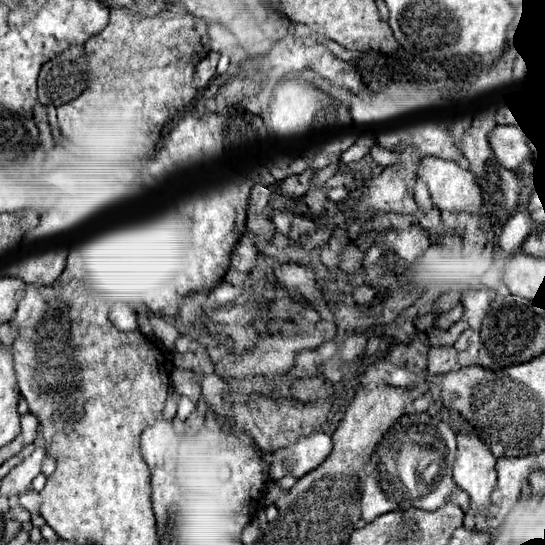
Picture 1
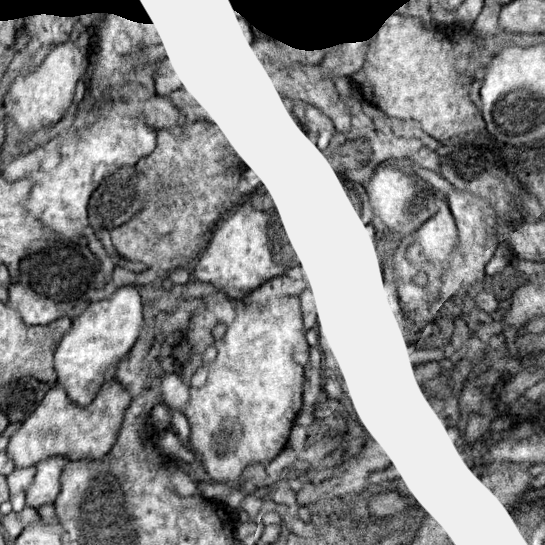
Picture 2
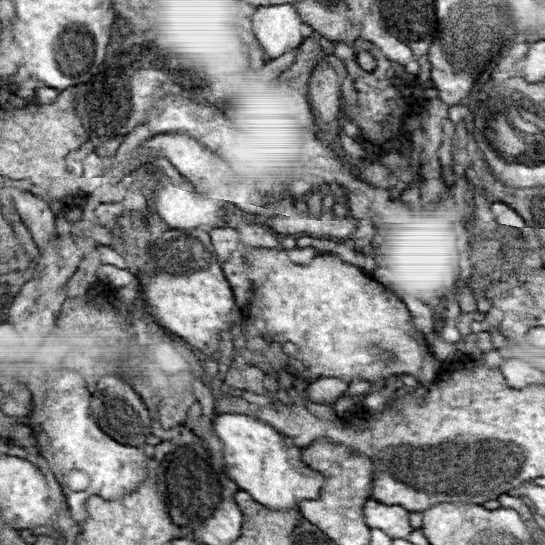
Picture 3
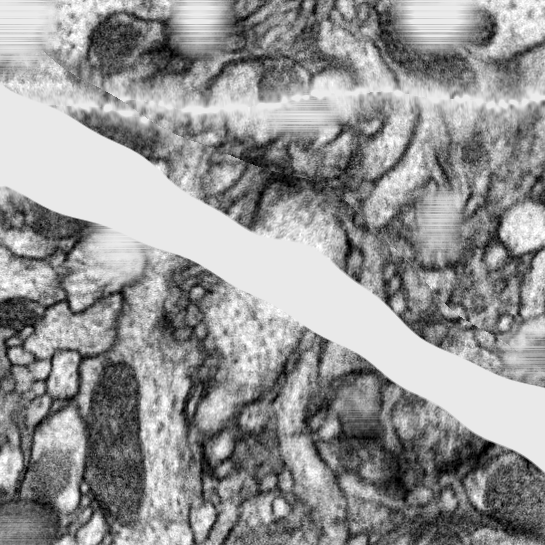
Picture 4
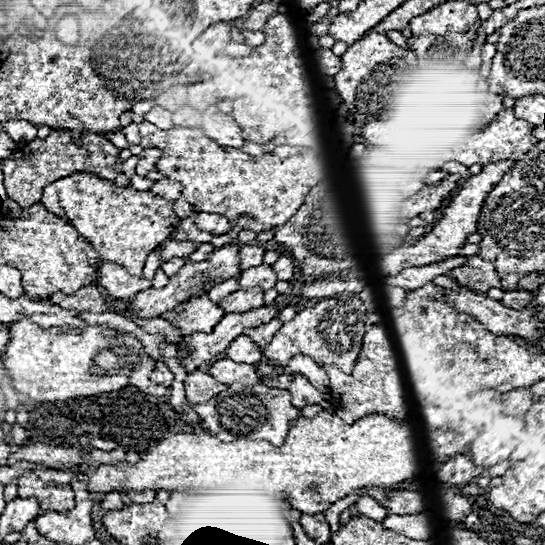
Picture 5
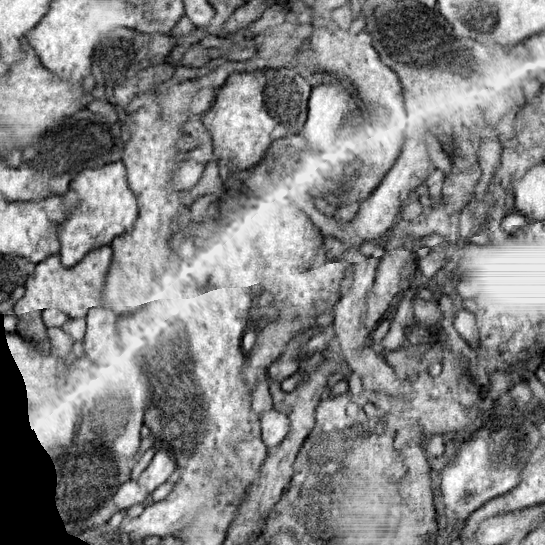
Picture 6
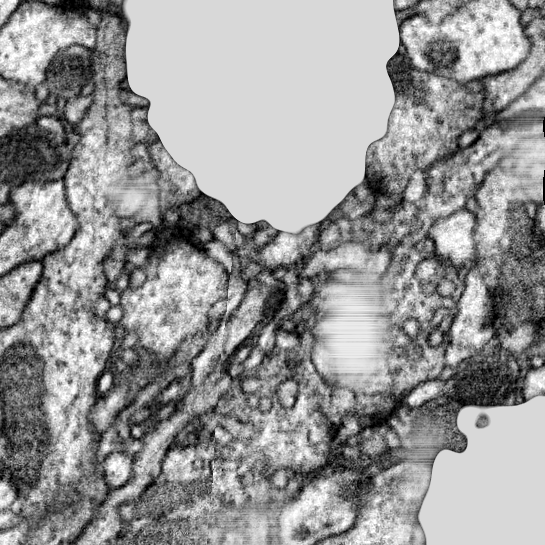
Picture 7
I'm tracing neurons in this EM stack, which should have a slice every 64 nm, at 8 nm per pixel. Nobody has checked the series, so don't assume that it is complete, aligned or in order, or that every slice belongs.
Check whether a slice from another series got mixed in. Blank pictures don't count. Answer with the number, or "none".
5

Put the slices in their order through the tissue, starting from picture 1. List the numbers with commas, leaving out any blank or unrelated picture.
1, 2, 3, 4, 6, 7

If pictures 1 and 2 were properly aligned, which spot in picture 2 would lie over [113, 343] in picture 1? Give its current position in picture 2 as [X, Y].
[173, 509]

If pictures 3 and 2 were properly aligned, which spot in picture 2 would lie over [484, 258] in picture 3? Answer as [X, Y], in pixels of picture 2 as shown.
[350, 508]

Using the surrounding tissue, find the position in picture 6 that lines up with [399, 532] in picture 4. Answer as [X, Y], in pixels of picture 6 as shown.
[474, 426]

